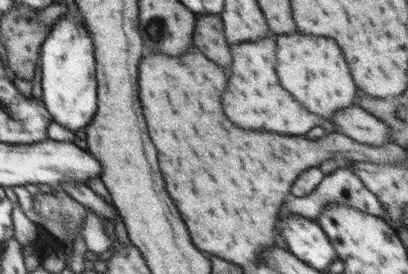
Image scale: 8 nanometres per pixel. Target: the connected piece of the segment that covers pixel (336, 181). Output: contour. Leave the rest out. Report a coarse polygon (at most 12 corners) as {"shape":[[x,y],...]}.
{"shape":[[338,163],[284,214],[314,221],[331,202],[383,216],[380,201]]}

